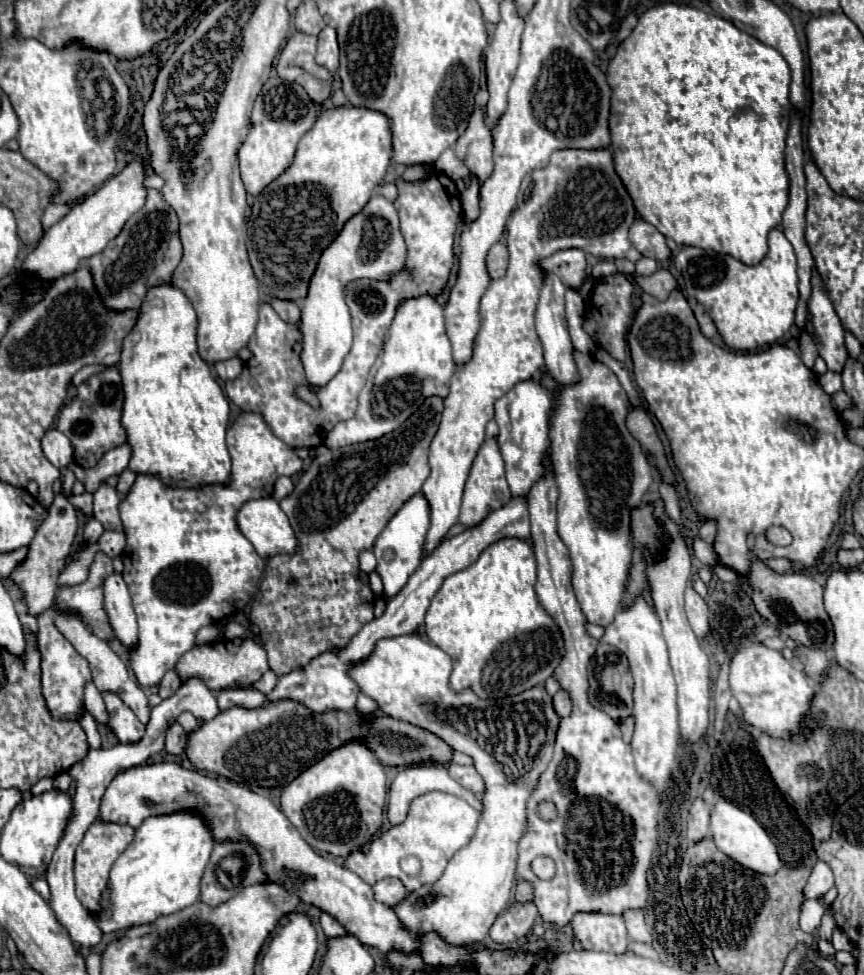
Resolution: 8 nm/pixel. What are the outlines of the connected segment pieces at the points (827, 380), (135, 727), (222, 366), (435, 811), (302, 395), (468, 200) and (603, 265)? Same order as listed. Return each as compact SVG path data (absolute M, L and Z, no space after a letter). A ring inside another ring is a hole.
M827 370L823 376L819 376L819 384L823 386L823 390L827 394L835 394L839 392L843 386L841 386L841 374L839 372L831 372Z
M101 692L107 706L107 728L119 738L119 742L139 742L145 734L145 726L129 710L129 706L115 692Z
M231 358L231 360L225 360L225 362L217 362L215 364L215 370L217 370L217 374L223 380L235 380L241 374L241 370L243 370L243 362L239 358Z
M445 792L421 794L411 802L405 822L377 836L363 850L351 852L343 866L355 872L367 884L375 884L387 876L393 876L393 878L399 878L409 892L419 890L425 884L435 884L441 878L451 856L459 848L469 844L469 840L473 838L473 828L477 826L477 816L479 812L475 808L471 808L465 800L453 794L445 794ZM409 856L415 856L421 862L421 870L417 876L409 876L401 868L401 860Z
M297 386L297 388L295 388L295 396L297 396L299 400L307 402L307 404L309 404L309 406L313 406L313 408L321 408L321 404L319 404L317 396L315 396L307 386Z
M475 174L469 176L469 186L465 188L465 192L461 194L461 206L465 212L467 220L473 220L473 216L477 216L477 200L479 200L479 178Z
M601 260L601 262L597 262L597 264L593 266L593 270L591 270L591 274L593 274L595 278L607 276L607 274L613 274L613 272L617 272L617 268L615 268L615 264L613 264L611 260Z

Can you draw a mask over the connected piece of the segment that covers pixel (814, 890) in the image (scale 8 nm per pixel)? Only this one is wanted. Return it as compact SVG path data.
M817 862L809 880L807 880L803 894L805 894L805 898L821 898L831 886L833 886L831 868L825 862Z

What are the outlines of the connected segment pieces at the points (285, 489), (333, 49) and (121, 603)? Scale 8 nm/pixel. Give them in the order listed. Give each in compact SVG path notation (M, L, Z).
M281 476L281 478L275 482L273 498L279 502L279 500L281 500L281 498L285 498L291 490L293 490L293 480L291 480L289 476Z
M325 26L319 34L319 46L317 46L315 60L319 66L325 66L329 72L335 72L339 68L337 32L331 26Z
M113 572L111 576L105 578L103 590L105 590L105 612L109 616L109 624L113 632L117 634L117 638L123 642L125 648L135 646L137 622L125 580L117 572Z

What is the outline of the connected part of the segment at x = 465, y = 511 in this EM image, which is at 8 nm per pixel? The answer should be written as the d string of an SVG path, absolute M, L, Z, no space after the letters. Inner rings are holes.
M487 438L481 444L481 448L479 448L475 460L473 460L469 478L465 482L459 522L467 528L477 524L477 520L481 520L481 516L485 516L485 512L491 512L493 508L501 508L501 504L505 504L505 500L509 500L509 496L511 496L511 490L509 490L509 484L505 480L505 468L503 468L503 458L501 458L501 452L499 452L499 444L497 444L495 438Z

